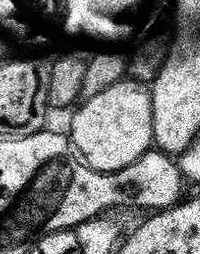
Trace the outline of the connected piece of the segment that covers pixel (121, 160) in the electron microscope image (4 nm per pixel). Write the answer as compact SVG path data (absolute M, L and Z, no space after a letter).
M130 79L113 83L101 95L86 98L71 115L69 140L76 154L84 165L102 173L116 173L129 167L129 163L152 148L155 140L151 90Z

